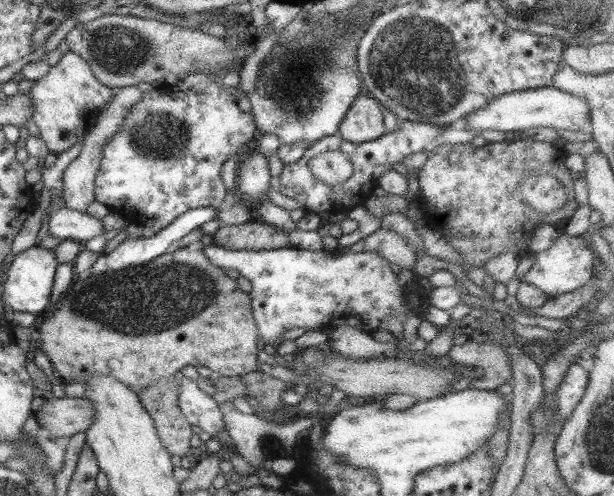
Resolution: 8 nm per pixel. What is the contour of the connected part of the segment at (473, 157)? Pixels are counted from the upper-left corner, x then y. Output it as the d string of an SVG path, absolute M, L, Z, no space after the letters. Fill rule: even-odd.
M528 139L490 142L480 147L474 147L470 143L434 145L432 149L426 151L426 161L418 170L417 179L419 185L417 198L421 203L421 219L434 232L443 234L446 230L450 231L452 239L448 244L457 251L464 262L462 268L482 267L488 258L496 257L500 253L512 252L519 256L528 255L531 253L529 244L535 229L545 223L550 226L564 225L579 207L574 200L572 179L570 179L570 171L564 166L562 151L544 141L537 141L535 145ZM532 171L548 173L548 175L556 177L560 185L566 189L570 188L563 204L566 207L560 207L549 216L543 216L521 199L521 195L518 194L520 175L532 173Z

